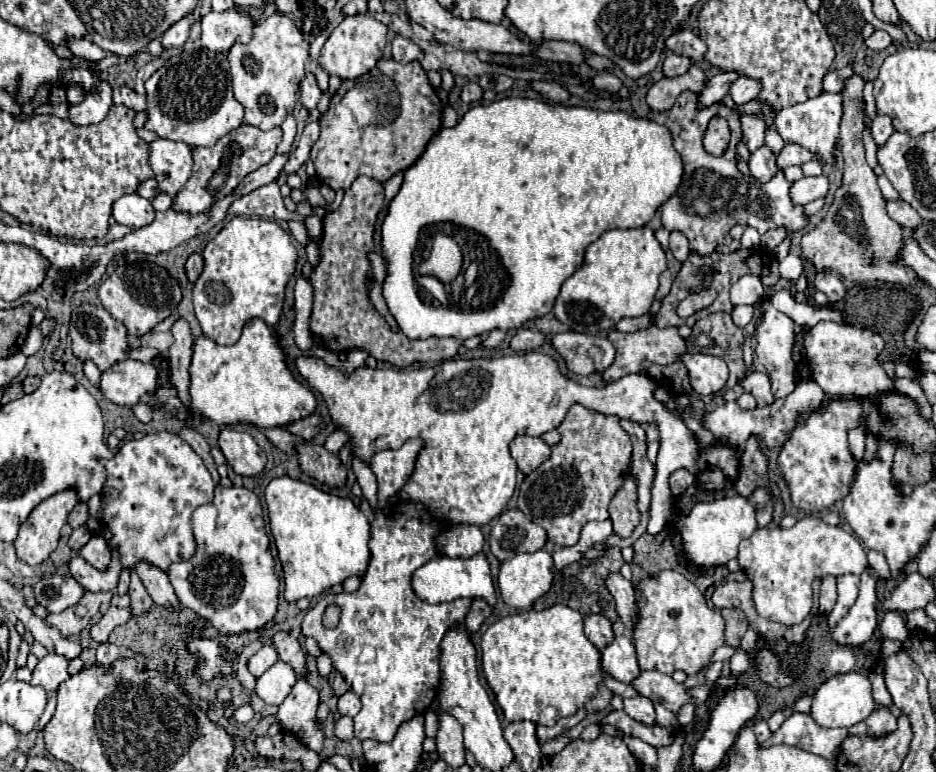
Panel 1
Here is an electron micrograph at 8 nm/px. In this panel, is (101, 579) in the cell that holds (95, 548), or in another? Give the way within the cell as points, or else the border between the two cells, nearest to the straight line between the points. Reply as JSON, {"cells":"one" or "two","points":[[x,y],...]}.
{"cells":"two","points":[[77,554],[84,558],[91,566],[98,569],[107,569],[107,566],[111,563],[111,551]]}

